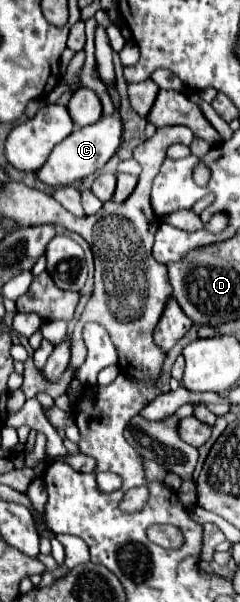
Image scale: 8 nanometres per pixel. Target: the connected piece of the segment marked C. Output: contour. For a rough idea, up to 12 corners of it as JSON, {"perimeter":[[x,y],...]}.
{"perimeter":[[119,108],[77,128],[37,172],[47,186],[99,172],[121,144]]}

